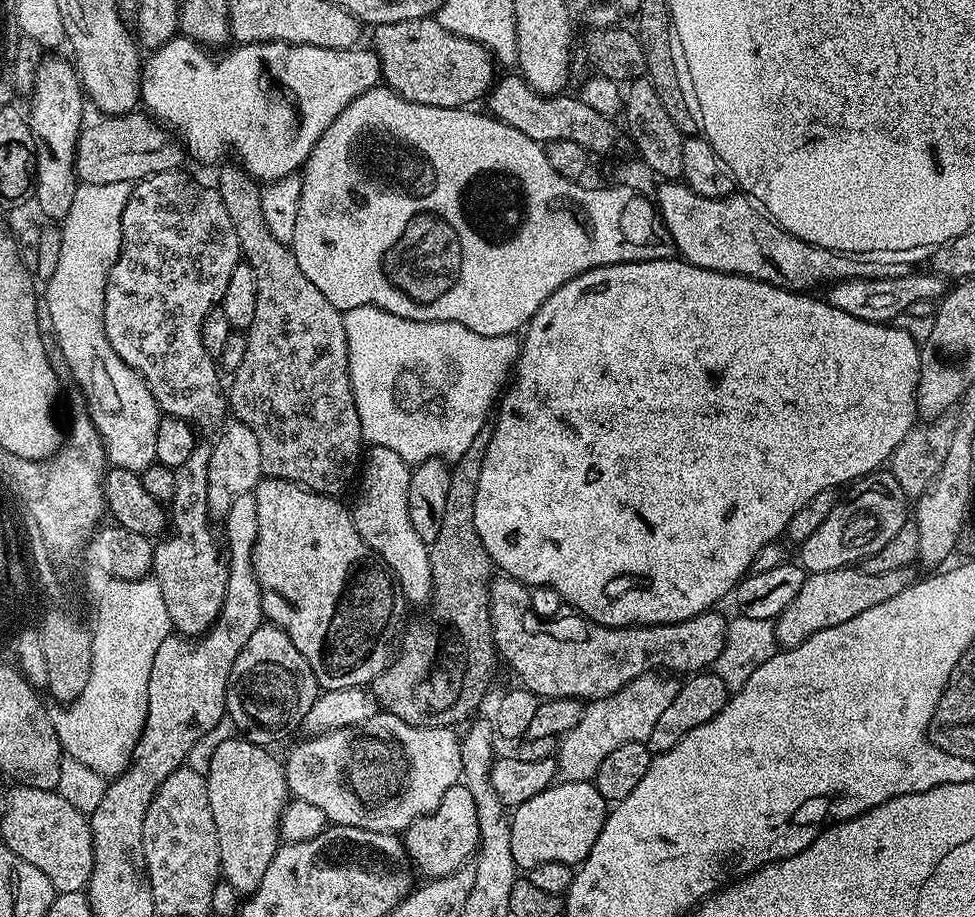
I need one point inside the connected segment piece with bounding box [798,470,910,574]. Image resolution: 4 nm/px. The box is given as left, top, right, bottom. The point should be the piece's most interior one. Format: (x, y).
(875, 508)

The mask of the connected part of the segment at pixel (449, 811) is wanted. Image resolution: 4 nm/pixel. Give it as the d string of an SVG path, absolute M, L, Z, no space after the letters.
M463 782L450 786L450 790L442 794L442 802L438 802L436 809L419 816L403 833L402 839L409 861L418 872L420 867L424 878L439 878L460 871L469 863L480 843L478 810L470 790L466 790Z

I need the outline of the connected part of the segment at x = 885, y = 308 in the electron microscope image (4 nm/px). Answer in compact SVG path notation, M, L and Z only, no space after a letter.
M915 270L898 278L837 280L827 289L829 292L826 293L826 299L830 306L834 306L851 316L868 320L872 324L895 322L899 316L905 315L907 307L913 305L914 302L922 302L923 300L936 302L943 297L946 291L945 277L925 272L924 270Z

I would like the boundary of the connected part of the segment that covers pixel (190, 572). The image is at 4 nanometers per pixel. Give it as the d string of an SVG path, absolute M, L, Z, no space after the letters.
M197 450L181 468L175 469L176 485L170 502L173 516L171 512L168 540L161 539L152 554L151 571L162 590L172 627L185 638L195 638L207 632L216 623L226 598L228 566L221 545L220 548L216 545L218 532L212 529L214 516L207 504L208 459L207 451Z

